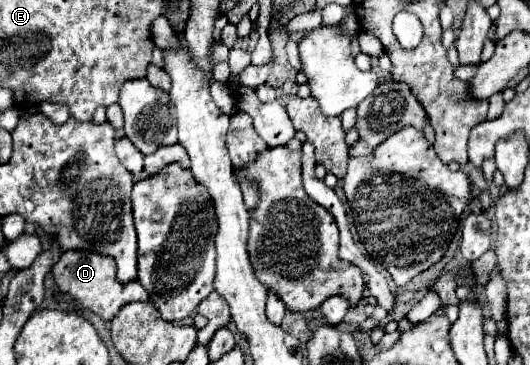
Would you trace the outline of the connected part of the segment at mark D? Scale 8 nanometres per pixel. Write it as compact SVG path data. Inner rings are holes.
M67 251L61 255L61 261L55 265L53 269L53 277L55 283L61 291L69 293L73 299L77 299L83 307L91 309L93 313L101 315L103 319L111 321L115 317L115 313L131 303L131 301L147 301L147 291L139 285L139 281L127 281L127 285L123 285L117 277L115 277L115 261L111 261L111 257L103 257L101 253L79 253L79 251Z

